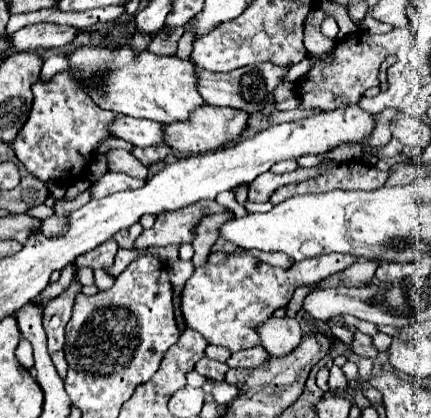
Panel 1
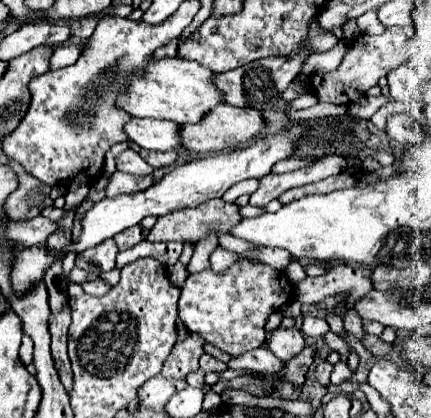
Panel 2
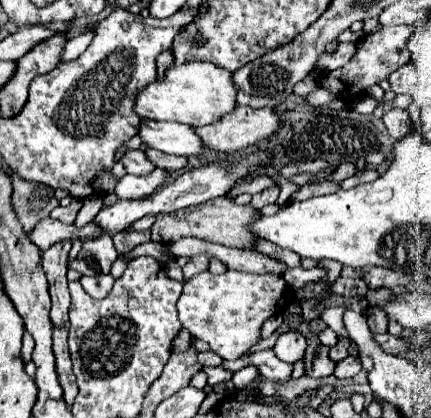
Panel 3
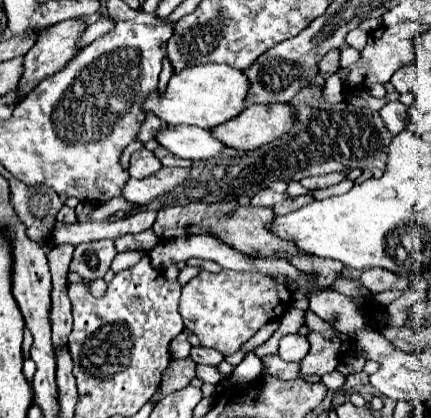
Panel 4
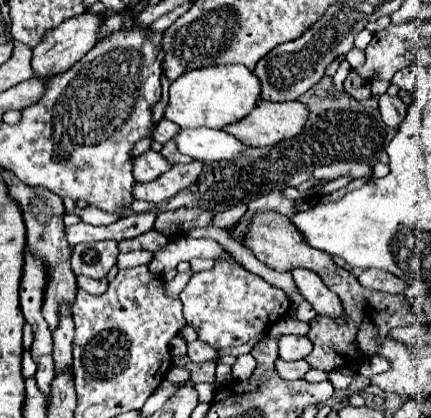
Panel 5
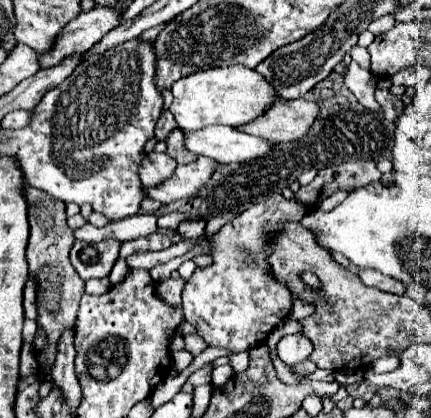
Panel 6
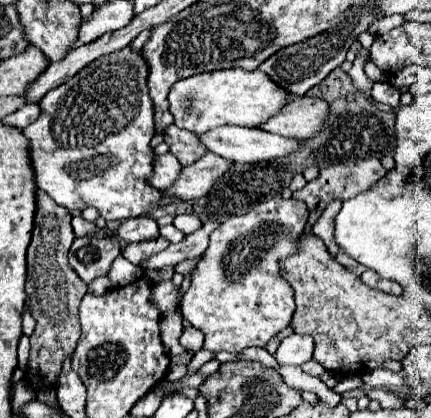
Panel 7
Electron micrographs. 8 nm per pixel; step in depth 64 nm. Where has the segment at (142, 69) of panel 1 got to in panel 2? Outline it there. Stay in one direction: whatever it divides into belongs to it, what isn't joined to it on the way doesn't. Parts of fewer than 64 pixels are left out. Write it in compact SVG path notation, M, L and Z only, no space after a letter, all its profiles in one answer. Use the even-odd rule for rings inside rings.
M166 58L166 60L160 60L160 62L150 60L146 78L132 78L128 94L118 100L118 106L128 110L134 118L160 118L160 120L178 122L182 126L184 124L196 124L210 110L214 110L220 104L226 104L224 102L224 92L216 86L216 76L218 76L216 72L202 66L200 62L190 62L190 60L182 60L182 58Z

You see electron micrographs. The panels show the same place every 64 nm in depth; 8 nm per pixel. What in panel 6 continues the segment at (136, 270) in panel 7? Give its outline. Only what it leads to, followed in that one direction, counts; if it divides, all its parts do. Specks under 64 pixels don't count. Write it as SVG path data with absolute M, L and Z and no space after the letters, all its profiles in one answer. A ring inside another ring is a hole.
M118 258L116 264L114 264L114 268L112 268L112 272L110 272L110 282L112 284L122 282L122 278L126 278L128 272L130 272L130 266L124 262L124 258Z

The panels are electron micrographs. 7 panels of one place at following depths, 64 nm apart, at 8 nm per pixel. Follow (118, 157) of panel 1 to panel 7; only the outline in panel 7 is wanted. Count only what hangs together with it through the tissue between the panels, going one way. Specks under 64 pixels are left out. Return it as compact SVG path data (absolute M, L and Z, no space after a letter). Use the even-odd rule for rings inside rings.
M166 152L166 154L162 154L162 156L156 156L154 176L152 176L150 184L152 184L154 188L158 188L160 192L164 192L164 190L172 188L172 184L178 180L180 170L182 170L182 166L180 166L180 162L176 160L174 154Z

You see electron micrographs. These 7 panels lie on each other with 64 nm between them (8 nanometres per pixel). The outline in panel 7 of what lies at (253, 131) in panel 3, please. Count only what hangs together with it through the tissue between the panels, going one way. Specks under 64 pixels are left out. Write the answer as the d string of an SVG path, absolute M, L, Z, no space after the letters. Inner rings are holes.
M296 96L280 116L272 116L268 124L260 128L268 132L276 132L282 136L298 136L298 138L312 138L318 134L328 122L330 106L326 98L318 96Z

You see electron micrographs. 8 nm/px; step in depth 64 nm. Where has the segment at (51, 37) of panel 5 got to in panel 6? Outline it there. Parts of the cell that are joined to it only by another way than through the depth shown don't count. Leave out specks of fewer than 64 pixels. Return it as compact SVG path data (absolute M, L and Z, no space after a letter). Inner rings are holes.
M96 6L90 12L82 12L68 24L60 40L56 40L56 48L50 54L40 56L42 68L50 68L60 64L70 54L80 54L92 48L106 32L122 24L122 10L118 6Z

